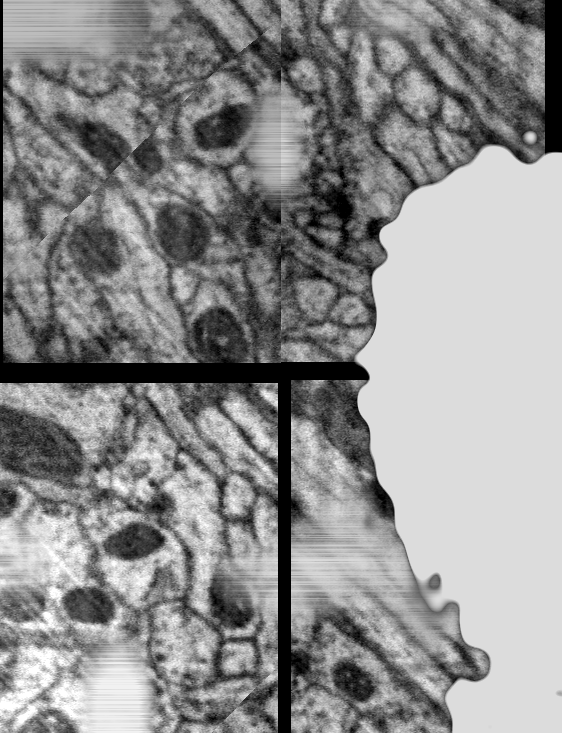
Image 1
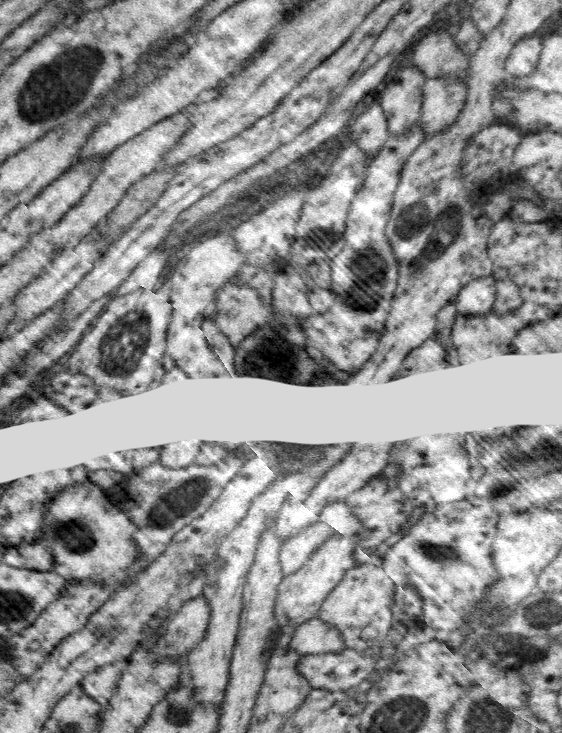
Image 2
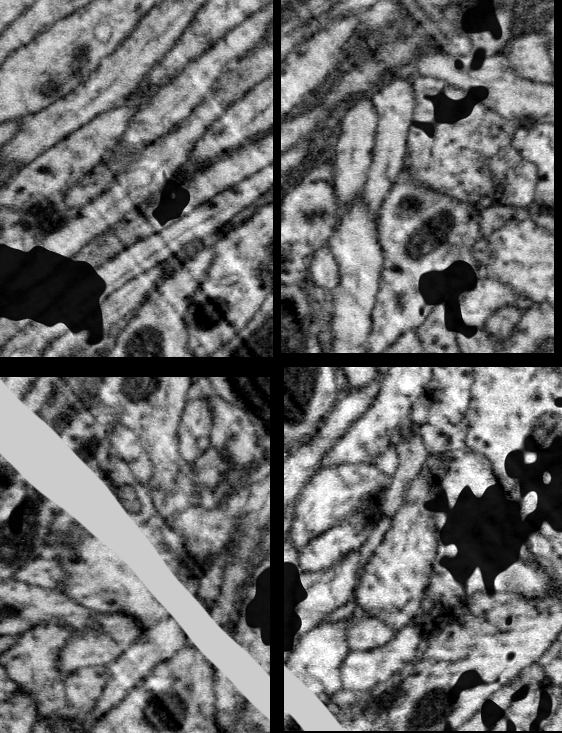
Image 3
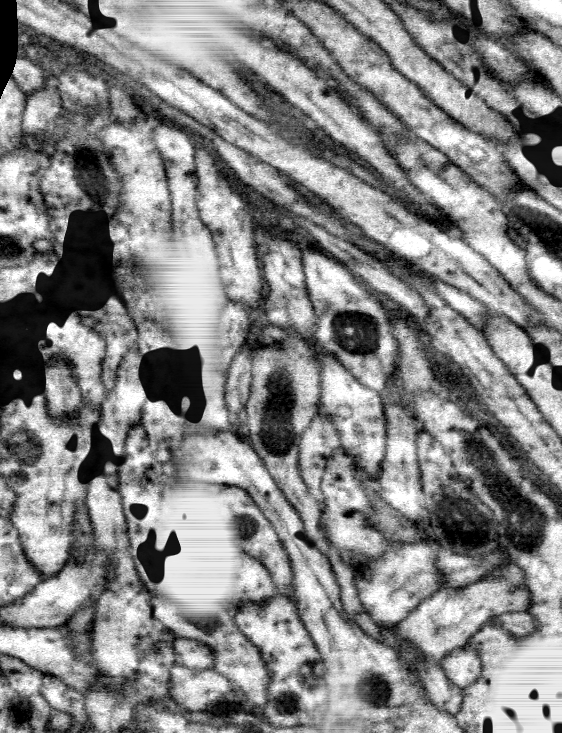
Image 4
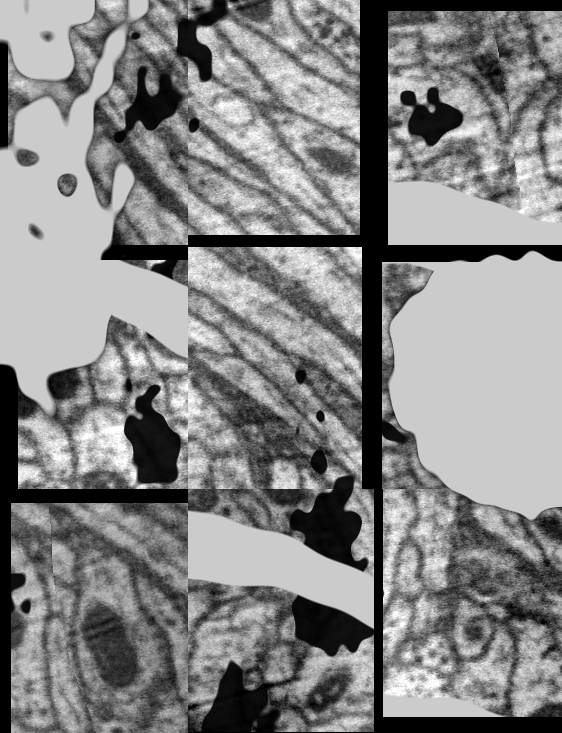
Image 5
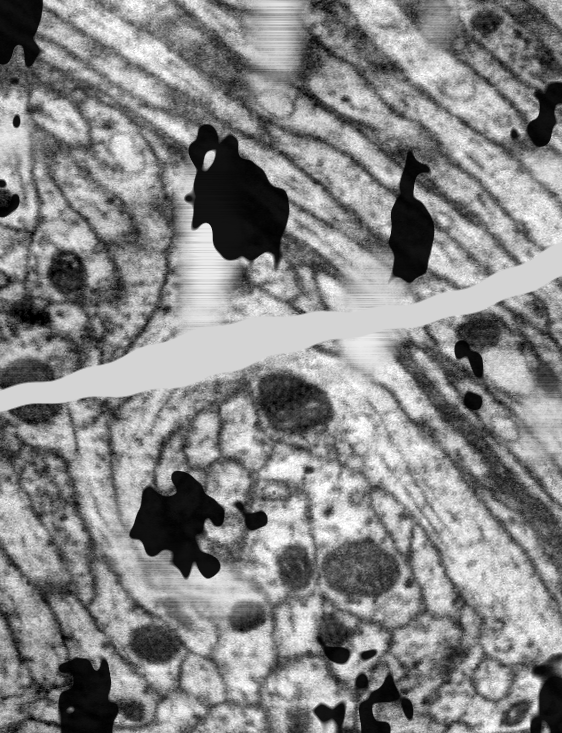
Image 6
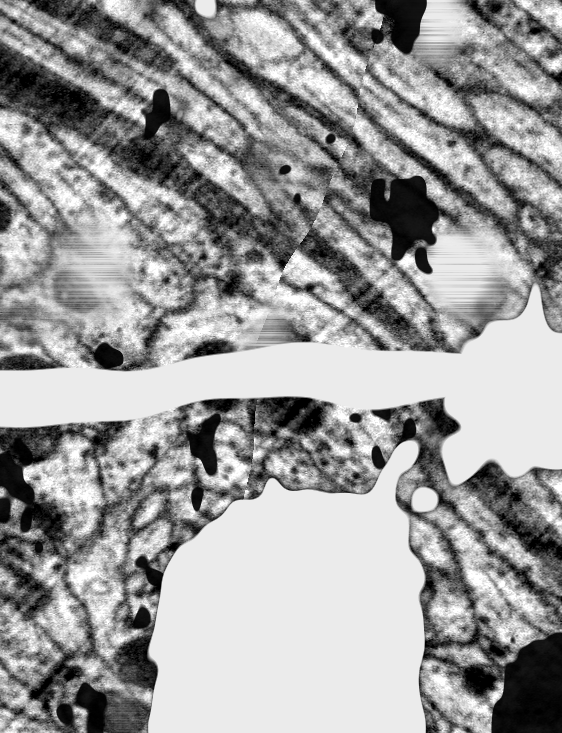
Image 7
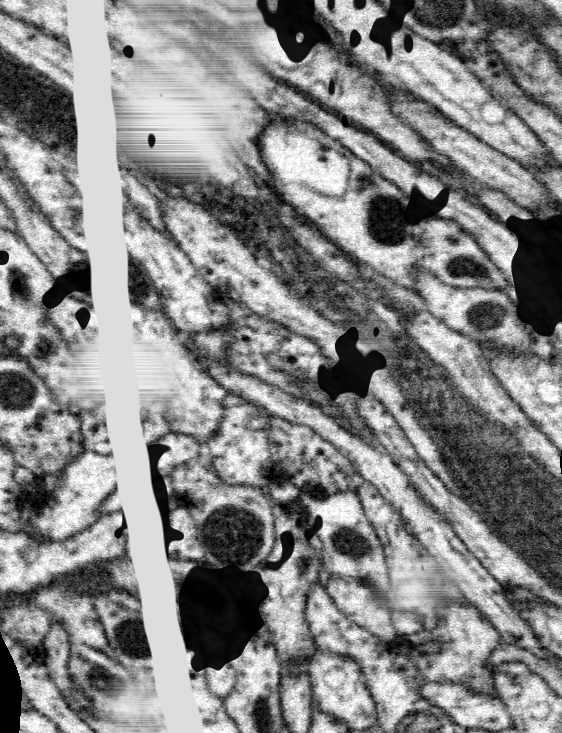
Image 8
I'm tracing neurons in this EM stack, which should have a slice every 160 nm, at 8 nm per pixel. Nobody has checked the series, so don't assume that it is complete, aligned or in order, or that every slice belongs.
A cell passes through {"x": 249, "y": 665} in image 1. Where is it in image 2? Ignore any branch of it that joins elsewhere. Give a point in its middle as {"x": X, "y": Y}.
{"x": 309, "y": 638}

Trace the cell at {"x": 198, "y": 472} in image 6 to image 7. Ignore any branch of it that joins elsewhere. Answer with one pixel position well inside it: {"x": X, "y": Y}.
{"x": 144, "y": 548}

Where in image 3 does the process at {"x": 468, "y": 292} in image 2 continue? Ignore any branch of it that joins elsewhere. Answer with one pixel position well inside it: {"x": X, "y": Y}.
{"x": 483, "y": 296}

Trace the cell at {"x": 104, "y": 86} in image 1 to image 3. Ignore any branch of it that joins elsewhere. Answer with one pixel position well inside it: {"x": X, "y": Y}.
{"x": 194, "y": 429}

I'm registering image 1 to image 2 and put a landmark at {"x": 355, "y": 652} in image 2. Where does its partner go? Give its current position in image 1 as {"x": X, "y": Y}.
{"x": 177, "y": 684}

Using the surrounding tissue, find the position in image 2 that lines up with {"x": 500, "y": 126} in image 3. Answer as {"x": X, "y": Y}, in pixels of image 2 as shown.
{"x": 500, "y": 134}

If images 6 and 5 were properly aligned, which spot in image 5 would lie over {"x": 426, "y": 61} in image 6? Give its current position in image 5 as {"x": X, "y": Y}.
{"x": 231, "y": 28}

